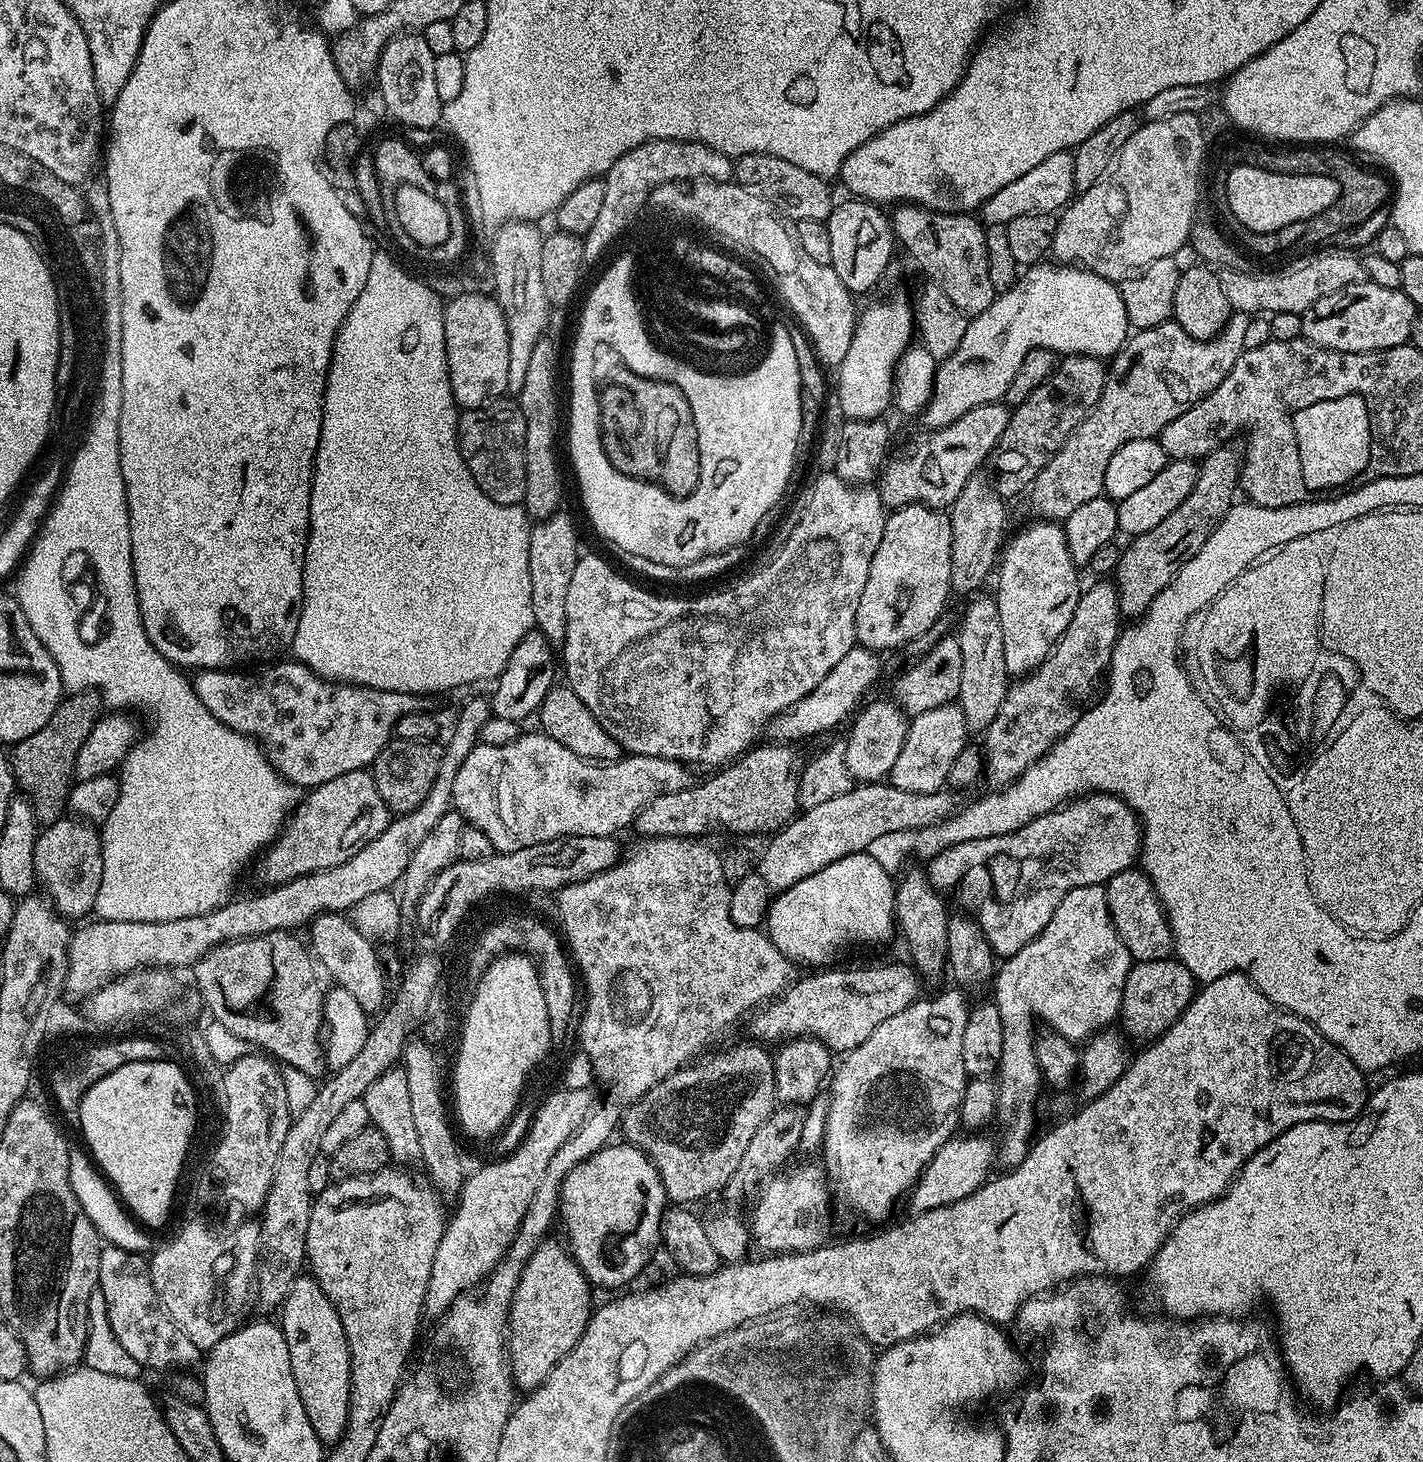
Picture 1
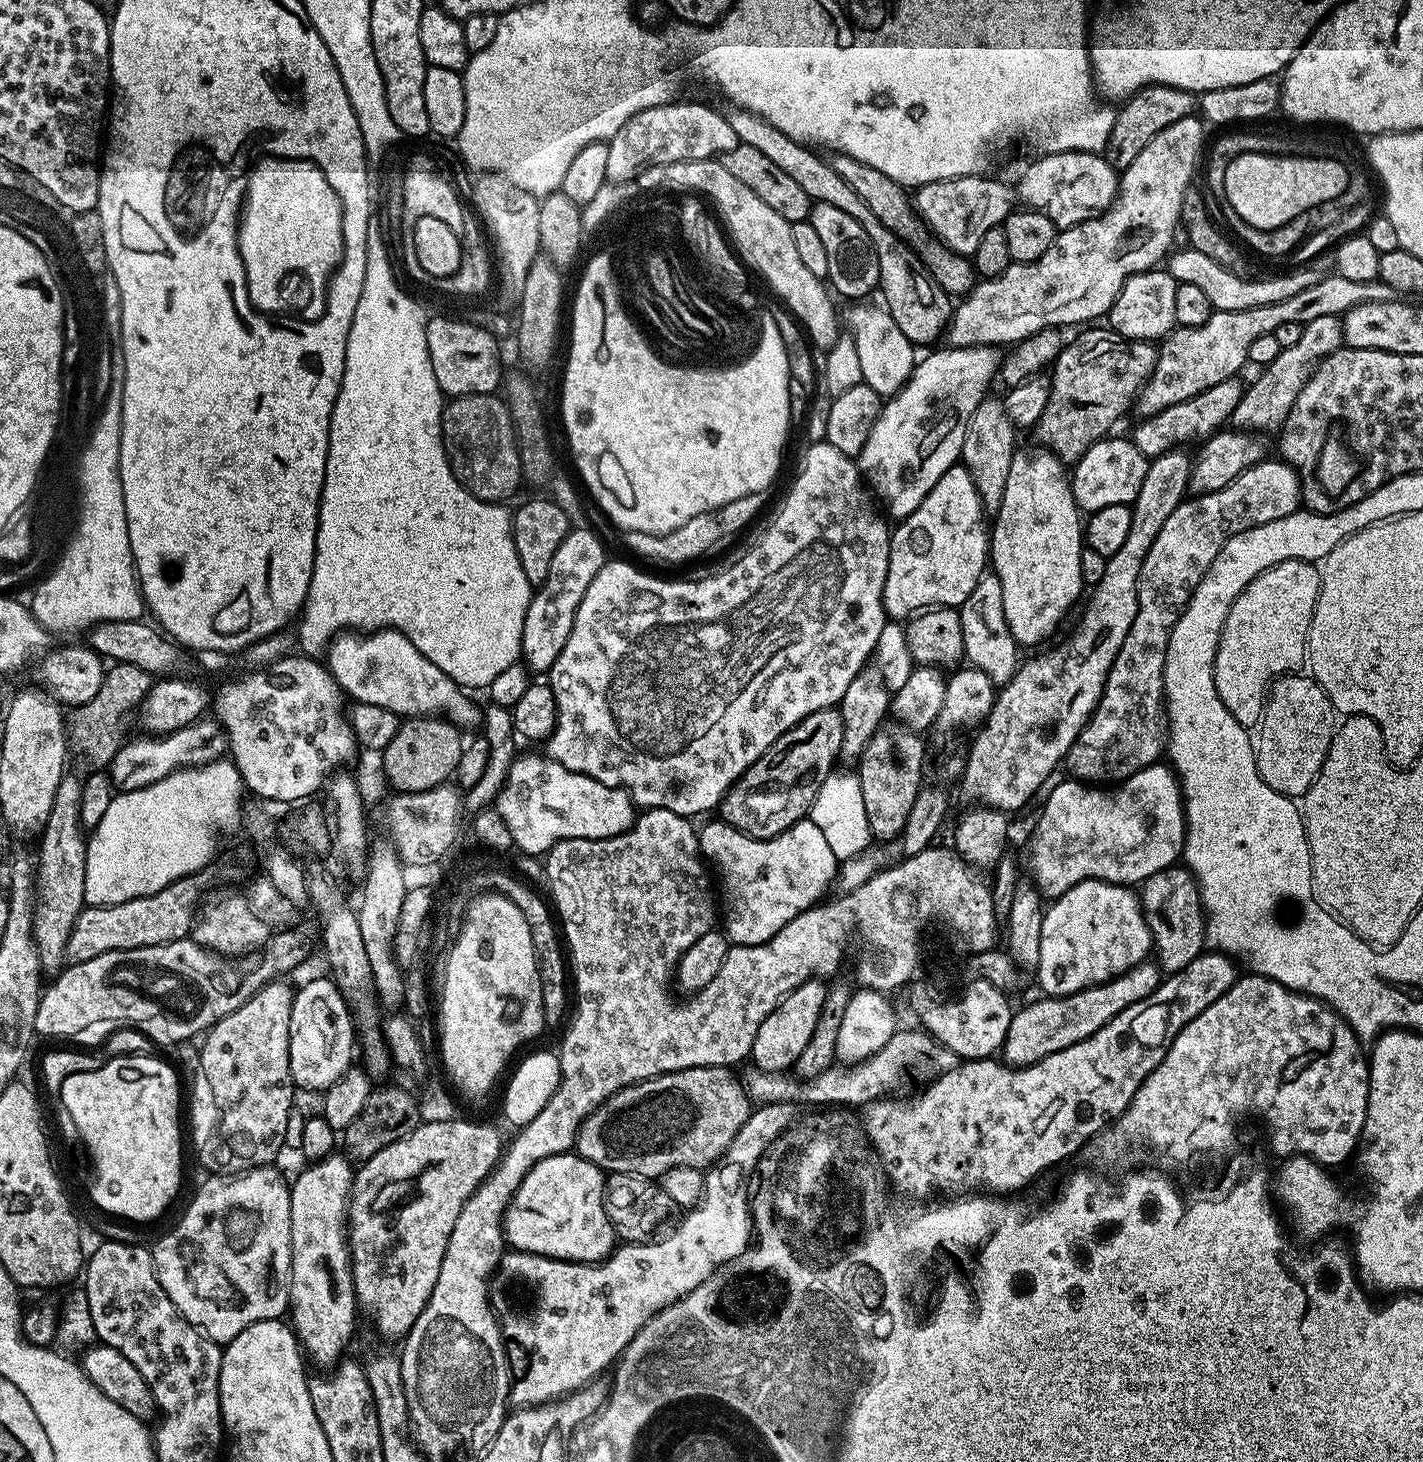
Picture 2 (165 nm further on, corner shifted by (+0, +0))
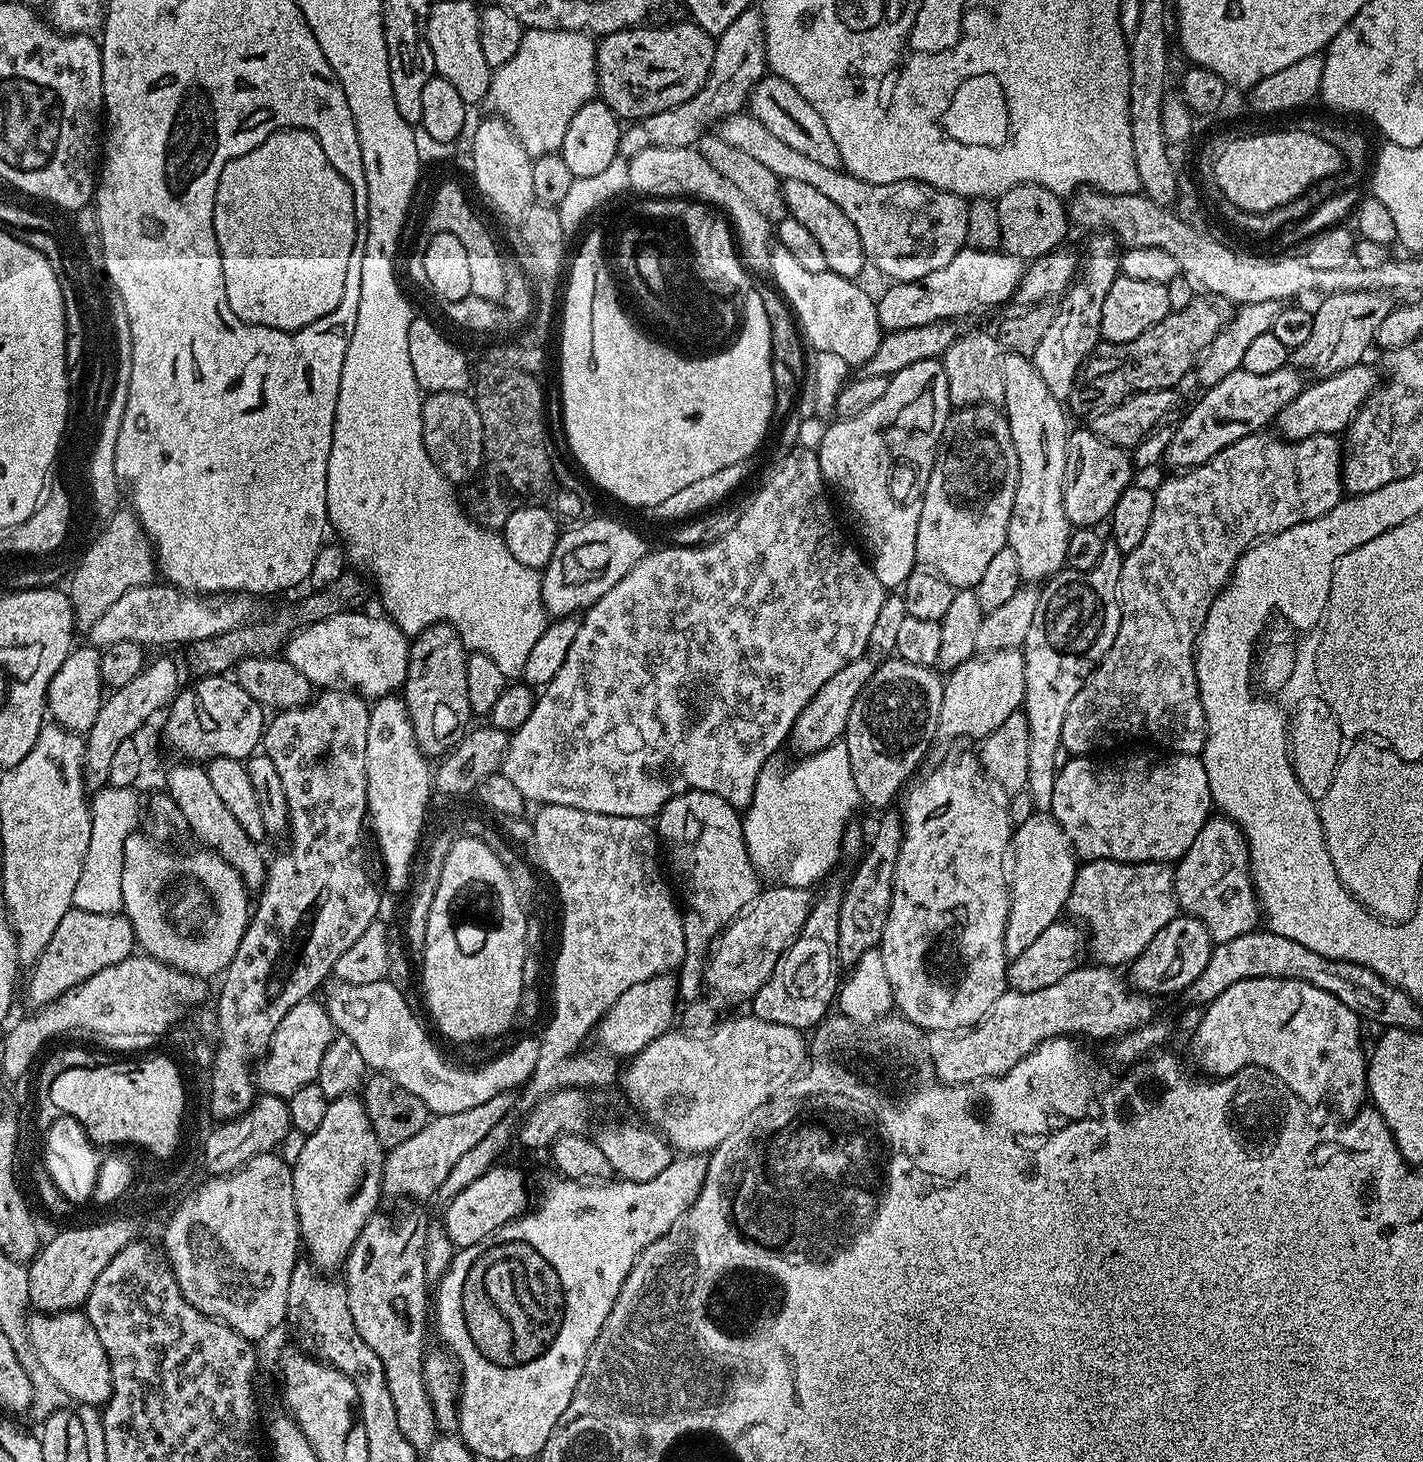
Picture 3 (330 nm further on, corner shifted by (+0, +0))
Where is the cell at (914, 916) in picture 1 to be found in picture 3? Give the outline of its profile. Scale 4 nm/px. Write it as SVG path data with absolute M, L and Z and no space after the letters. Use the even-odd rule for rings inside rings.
M899 658L885 660L888 661L885 664L883 661L877 667L870 682L866 682L866 686L858 694L854 710L850 710L850 722L846 722L842 737L842 742L850 754L850 770L854 774L854 786L858 786L861 801L872 808L880 808L879 810L887 809L891 805L888 803L905 791L906 785L913 779L912 771L923 762L932 739L937 739L940 731L938 714L944 693L944 680L939 676L939 671Z

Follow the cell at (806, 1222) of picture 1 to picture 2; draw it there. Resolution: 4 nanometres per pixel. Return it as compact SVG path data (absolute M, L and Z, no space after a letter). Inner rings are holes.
M784 1101L759 1105L753 1109L731 1140L723 1163L707 1169L699 1200L683 1213L685 1216L681 1218L680 1225L669 1236L664 1236L661 1240L652 1238L647 1242L621 1243L604 1260L596 1263L555 1260L550 1256L515 1250L505 1251L501 1255L500 1263L490 1277L490 1303L501 1333L511 1343L513 1340L514 1343L521 1344L529 1356L528 1369L510 1384L510 1400L513 1405L531 1406L555 1402L565 1394L580 1390L587 1380L598 1375L608 1363L609 1367L619 1357L653 1313L679 1301L687 1292L703 1284L719 1264L733 1260L751 1245L754 1229L750 1202L746 1194L744 1196L736 1191L736 1171L740 1166L755 1165L761 1159L760 1154L763 1151L765 1153L772 1141L791 1125L794 1108L793 1103Z

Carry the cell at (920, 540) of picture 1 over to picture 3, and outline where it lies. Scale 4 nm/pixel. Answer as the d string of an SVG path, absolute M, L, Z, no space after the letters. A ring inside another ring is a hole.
M971 404L969 408L956 408L948 418L948 424L944 428L944 439L939 449L936 464L932 467L930 478L926 482L924 501L922 502L922 514L918 518L918 542L916 543L917 561L925 569L931 570L946 582L950 582L957 590L975 589L979 580L986 571L986 566L993 561L994 554L1005 548L1008 543L1008 527L1010 526L1010 514L1014 510L1014 494L1018 490L1018 450L1014 450L1014 438L1008 425L1008 417L999 407L991 404Z

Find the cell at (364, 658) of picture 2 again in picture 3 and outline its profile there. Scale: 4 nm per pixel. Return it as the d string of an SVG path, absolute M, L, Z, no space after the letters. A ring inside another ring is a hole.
M364 610L339 612L325 620L303 625L284 645L283 659L288 660L294 670L306 674L313 686L340 686L345 680L351 691L365 698L399 693L408 673L409 637L391 619L366 613Z

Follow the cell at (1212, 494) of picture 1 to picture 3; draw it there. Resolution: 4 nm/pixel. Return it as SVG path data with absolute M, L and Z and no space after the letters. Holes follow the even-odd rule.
M1363 290L1360 292L1329 292L1323 297L1320 305L1315 305L1312 317L1314 327L1310 330L1310 338L1302 346L1298 346L1290 356L1291 363L1297 369L1312 368L1313 377L1323 378L1332 376L1335 372L1346 370L1350 366L1361 363L1368 352L1368 347L1373 347L1378 330L1385 320L1386 314L1390 314L1394 307L1393 301L1387 300L1387 295L1379 291Z

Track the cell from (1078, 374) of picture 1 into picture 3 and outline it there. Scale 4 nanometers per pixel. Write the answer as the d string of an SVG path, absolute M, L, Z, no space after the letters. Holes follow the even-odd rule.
M1197 294L1186 310L1171 312L1162 318L1162 322L1158 322L1158 326L1146 330L1146 334L1138 334L1138 338L1121 344L1097 344L1095 352L1084 361L1076 375L1066 401L1067 407L1073 413L1076 411L1078 415L1087 417L1118 406L1139 392L1175 389L1176 383L1195 369L1210 342L1214 342L1216 335L1231 320L1233 311L1231 300L1211 294Z

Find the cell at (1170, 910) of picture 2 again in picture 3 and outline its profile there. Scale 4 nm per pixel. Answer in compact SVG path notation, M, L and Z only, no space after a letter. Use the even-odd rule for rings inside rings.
M1223 814L1213 815L1198 830L1198 838L1190 846L1190 850L1181 860L1175 861L1172 874L1176 903L1179 911L1186 916L1193 916L1206 926L1212 935L1213 945L1230 942L1230 938L1238 938L1247 932L1257 931L1261 923L1260 903L1256 900L1256 890L1252 887L1252 866L1248 859L1248 844L1244 841L1242 830L1234 821Z

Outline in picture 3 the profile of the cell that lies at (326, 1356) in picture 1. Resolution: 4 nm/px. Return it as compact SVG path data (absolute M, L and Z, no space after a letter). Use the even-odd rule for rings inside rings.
M359 1095L340 1096L337 1100L328 1101L328 1109L326 1110L323 1122L318 1126L318 1130L314 1130L314 1134L306 1136L305 1146L298 1152L296 1164L291 1165L292 1181L294 1182L294 1202L296 1203L296 1213L298 1214L298 1222L300 1223L300 1239L303 1247L306 1249L307 1259L311 1260L317 1268L321 1270L332 1270L328 1268L336 1268L336 1270L343 1269L344 1262L348 1259L354 1242L358 1242L358 1234L362 1234L366 1222L379 1209L376 1207L379 1206L380 1200L382 1201L385 1155L386 1149L378 1142L378 1134L374 1132L374 1126L370 1126L370 1118L366 1114L366 1106Z

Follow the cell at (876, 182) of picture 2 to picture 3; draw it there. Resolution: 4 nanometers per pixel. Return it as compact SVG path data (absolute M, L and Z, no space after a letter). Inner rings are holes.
M765 74L753 86L747 107L751 115L756 116L758 122L766 126L766 130L770 130L770 134L786 142L786 146L800 151L805 158L811 158L821 166L841 167L842 161L838 154L838 146L834 138L830 138L830 130L826 130L826 122L822 122L822 114L818 114L818 110L814 110L814 106L806 102L806 98L802 98L802 94L798 94L798 90L790 86L790 82L786 82L786 78Z

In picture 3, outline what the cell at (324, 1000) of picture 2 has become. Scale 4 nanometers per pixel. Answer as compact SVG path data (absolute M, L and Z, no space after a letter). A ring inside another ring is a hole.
M309 998L298 1002L278 1026L278 1030L268 1043L266 1055L259 1061L254 1079L261 1093L287 1098L298 1094L302 1086L316 1083L318 1066L322 1066L322 1054L330 1046L334 1035L332 1019L327 1007L319 1004L319 999Z

